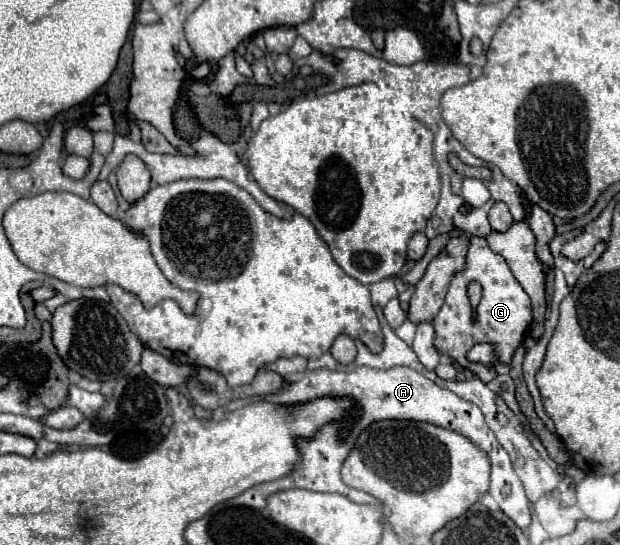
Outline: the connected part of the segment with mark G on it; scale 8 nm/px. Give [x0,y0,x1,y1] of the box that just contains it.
[435,236,533,382]

